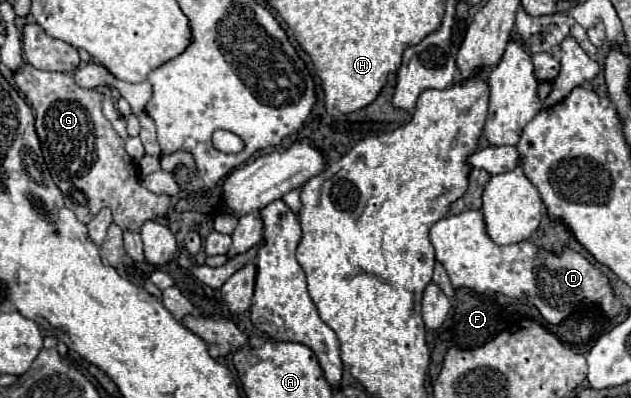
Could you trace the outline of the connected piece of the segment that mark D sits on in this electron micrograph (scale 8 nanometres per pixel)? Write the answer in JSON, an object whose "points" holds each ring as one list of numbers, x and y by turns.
{"points":[[464,210,460,214,438,220,430,228,430,242,434,246,436,260,446,268,454,288,464,286,482,294,496,292,510,298,526,298,550,324,564,320,580,302,598,302,604,314,612,312,614,292,608,286,608,280,582,254,576,254,572,250,566,250,562,256,550,254,548,270,548,252,526,240,510,246,494,244,486,234,480,210]]}

